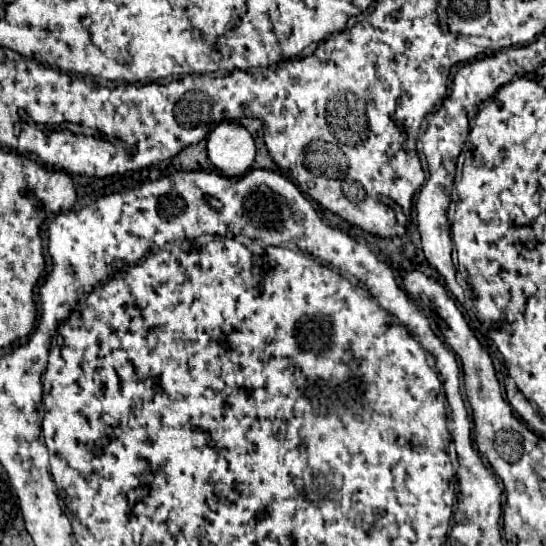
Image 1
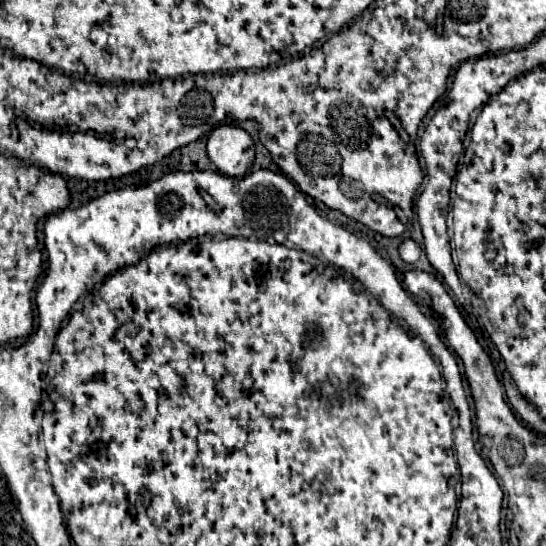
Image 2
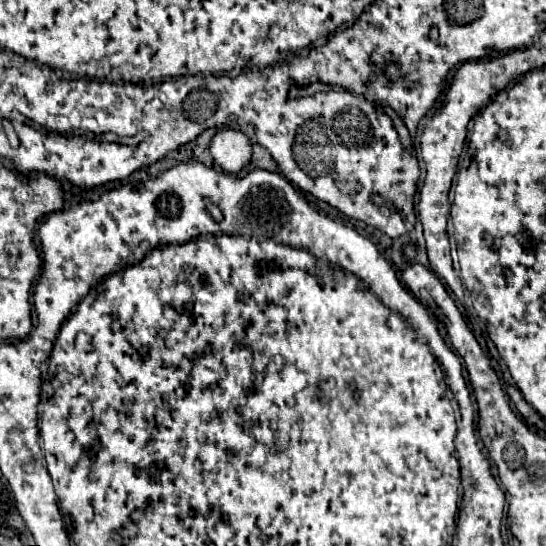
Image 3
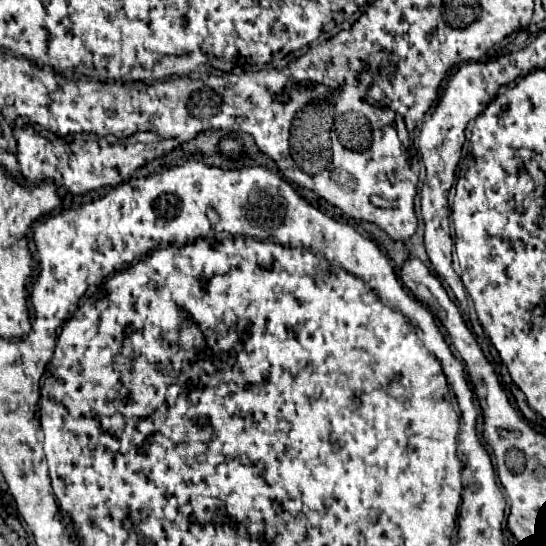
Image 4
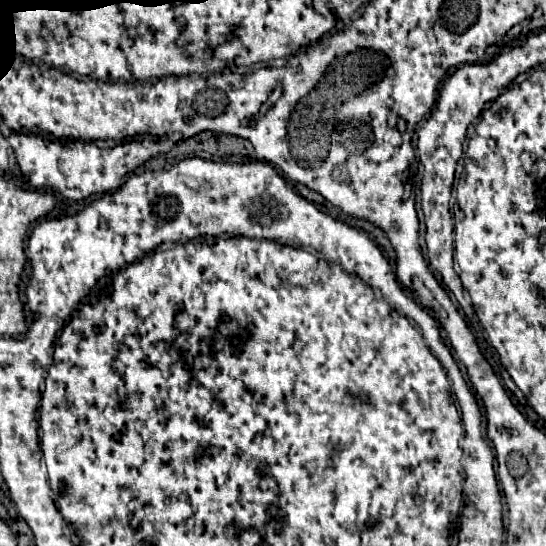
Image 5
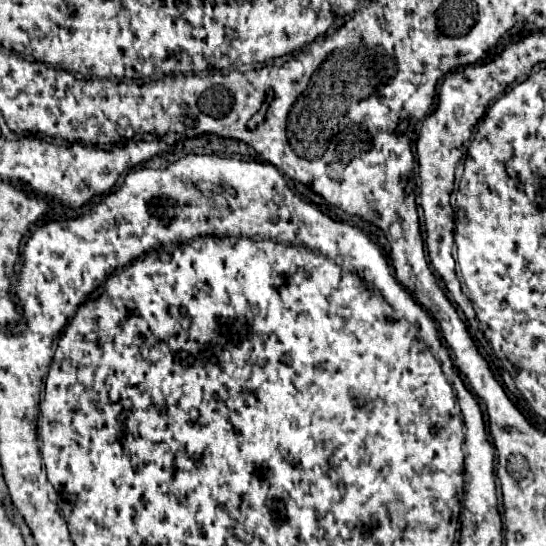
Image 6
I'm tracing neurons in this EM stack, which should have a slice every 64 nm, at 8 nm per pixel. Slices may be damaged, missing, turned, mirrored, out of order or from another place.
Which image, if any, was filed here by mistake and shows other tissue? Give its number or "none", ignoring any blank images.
none

